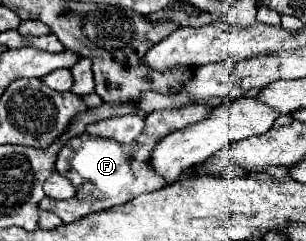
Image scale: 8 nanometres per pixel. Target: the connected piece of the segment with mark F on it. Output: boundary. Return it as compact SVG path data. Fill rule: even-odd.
M190 105L190 107L180 107L178 111L152 111L146 117L146 127L142 135L130 145L122 145L114 139L102 139L102 137L90 137L90 135L76 135L66 141L66 145L60 149L58 159L56 159L56 171L64 177L70 179L70 183L76 189L76 197L68 201L54 201L54 199L45 196L40 201L42 211L52 211L56 213L64 223L76 221L88 213L110 209L116 205L122 205L136 195L142 193L152 193L162 187L166 187L166 181L160 179L158 173L152 173L150 155L152 147L158 143L168 133L174 133L190 123L202 121L208 117L212 109L202 107L202 105Z

